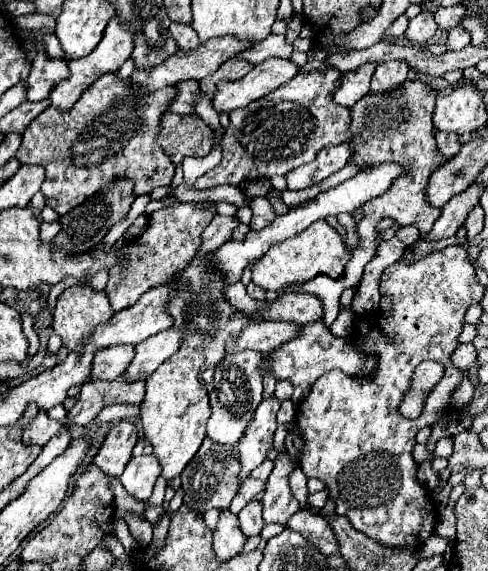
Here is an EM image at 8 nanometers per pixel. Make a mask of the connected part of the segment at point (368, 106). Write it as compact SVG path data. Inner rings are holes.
M404 82L396 94L390 94L388 98L372 98L366 94L356 106L352 106L352 164L358 164L362 168L376 166L376 162L400 162L402 166L408 166L408 174L404 178L398 178L392 184L392 190L388 194L382 194L376 198L376 202L368 202L368 206L362 206L360 210L364 212L364 218L358 222L358 234L362 238L360 246L352 250L352 258L346 264L344 276L340 280L328 280L328 276L316 276L314 280L306 284L298 284L288 288L288 292L300 292L300 294L312 294L322 300L324 306L324 324L330 328L330 324L336 320L338 310L340 310L340 294L346 288L358 286L364 266L374 258L376 254L376 224L390 216L394 218L400 226L414 224L420 230L420 238L426 240L434 222L440 218L442 210L434 208L426 200L426 184L428 178L438 166L444 164L444 158L440 158L440 152L436 150L434 142L434 126L432 126L432 110L436 102L436 92L432 92L428 86L420 82Z

